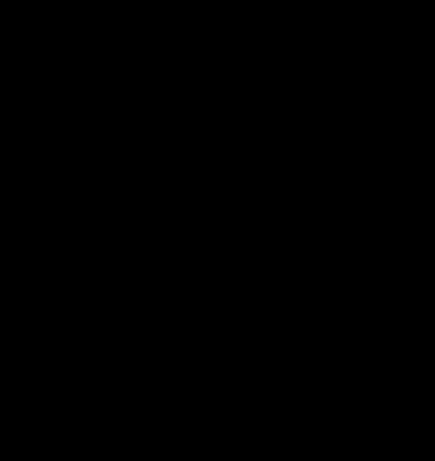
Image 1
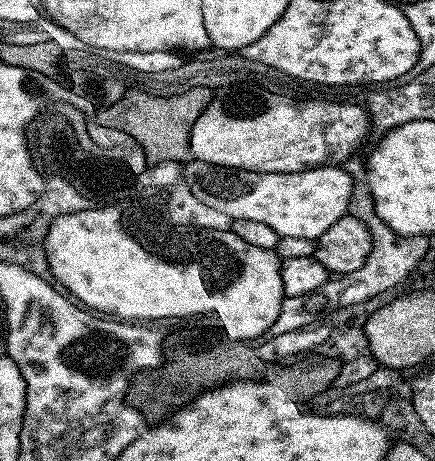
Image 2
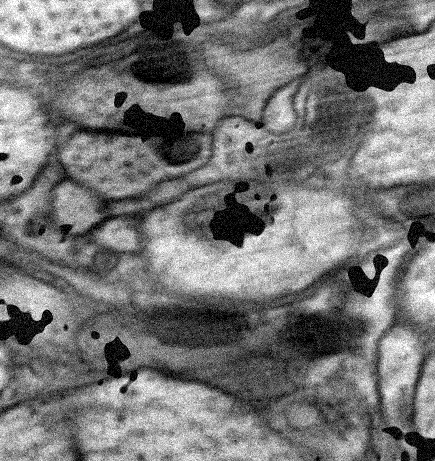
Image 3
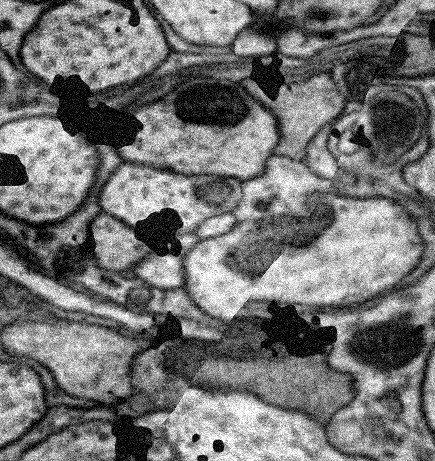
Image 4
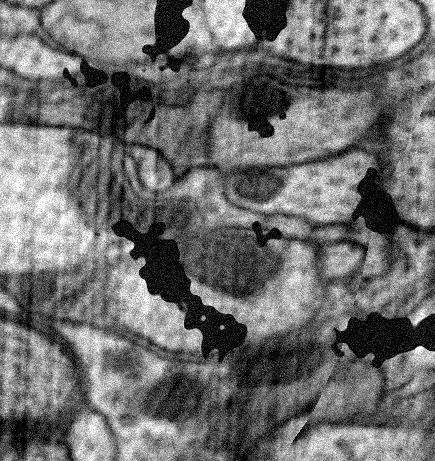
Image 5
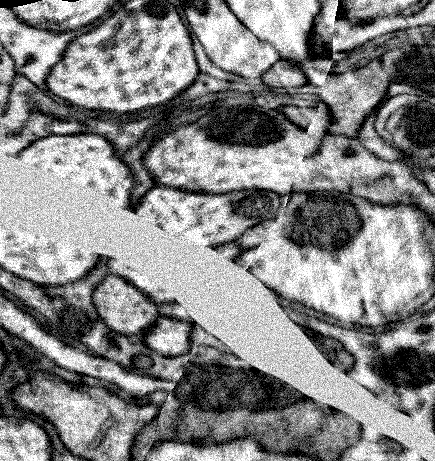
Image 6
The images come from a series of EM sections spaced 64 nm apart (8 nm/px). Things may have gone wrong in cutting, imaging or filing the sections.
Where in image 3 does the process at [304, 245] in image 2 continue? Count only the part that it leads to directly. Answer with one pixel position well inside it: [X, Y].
[138, 208]

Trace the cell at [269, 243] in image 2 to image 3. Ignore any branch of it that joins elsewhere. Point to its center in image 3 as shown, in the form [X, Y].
[164, 194]

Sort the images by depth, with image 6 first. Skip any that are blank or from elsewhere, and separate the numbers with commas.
6, 4, 3, 5, 2

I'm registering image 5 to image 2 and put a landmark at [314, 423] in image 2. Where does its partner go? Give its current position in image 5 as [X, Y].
[369, 432]

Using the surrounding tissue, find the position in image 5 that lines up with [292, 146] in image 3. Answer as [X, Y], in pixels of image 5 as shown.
[147, 207]

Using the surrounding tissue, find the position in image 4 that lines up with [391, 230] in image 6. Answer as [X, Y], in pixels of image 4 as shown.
[371, 213]

